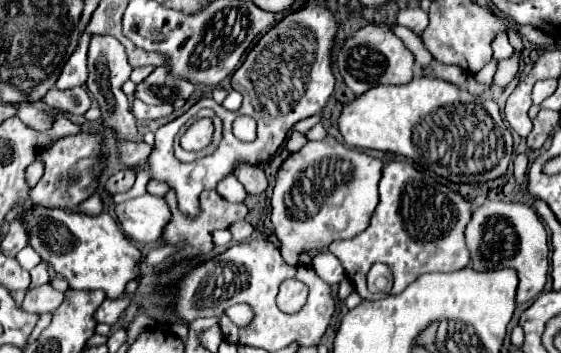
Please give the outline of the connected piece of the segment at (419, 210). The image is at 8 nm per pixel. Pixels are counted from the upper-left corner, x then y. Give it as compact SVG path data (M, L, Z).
M405 161L385 165L379 195L381 199L371 225L353 239L329 245L329 251L341 261L349 281L365 301L379 299L365 287L365 275L375 261L389 265L393 273L393 295L401 293L423 273L449 273L469 265L471 257L465 245L465 225L473 213L469 199Z

